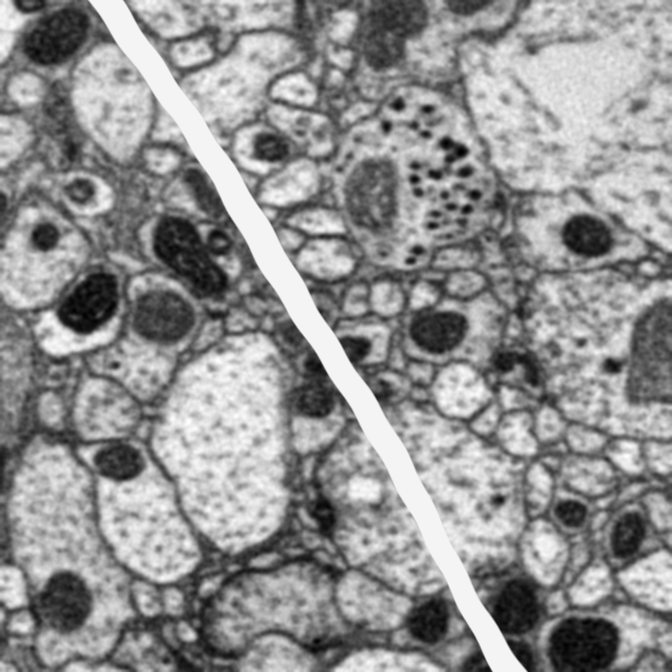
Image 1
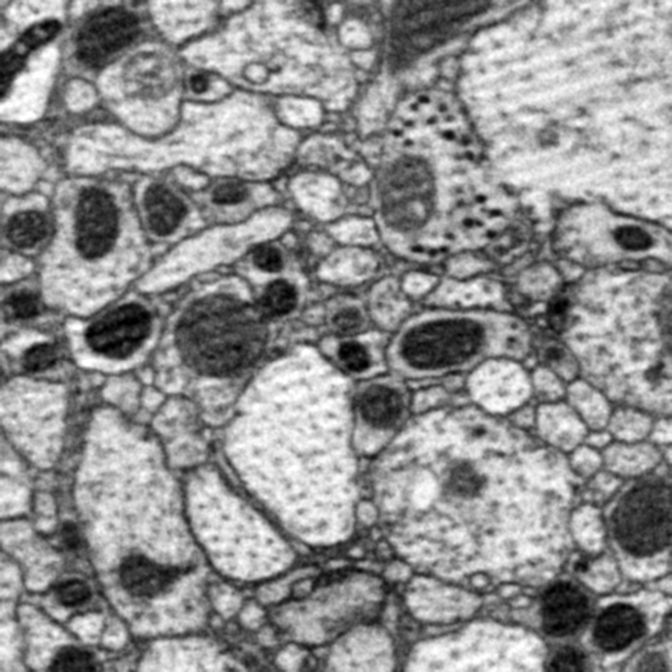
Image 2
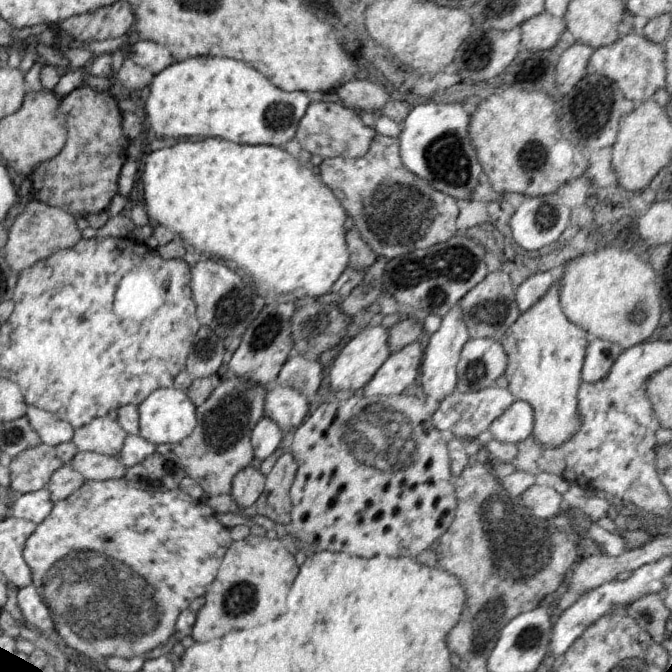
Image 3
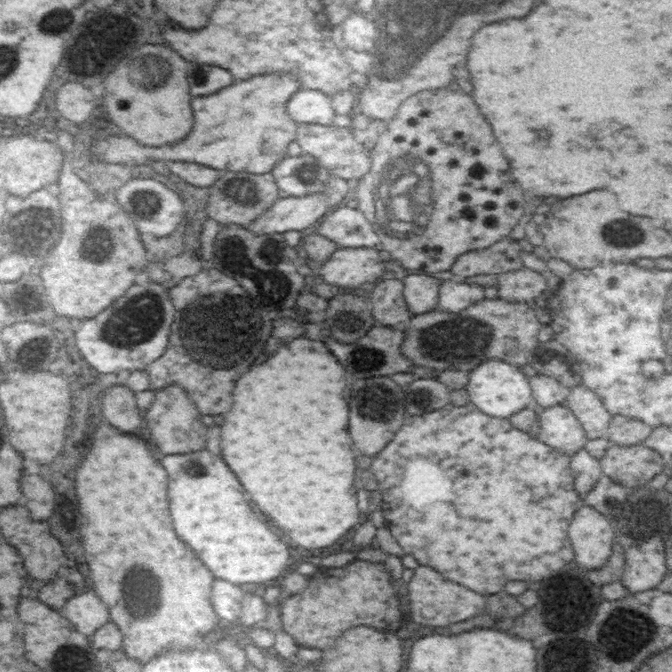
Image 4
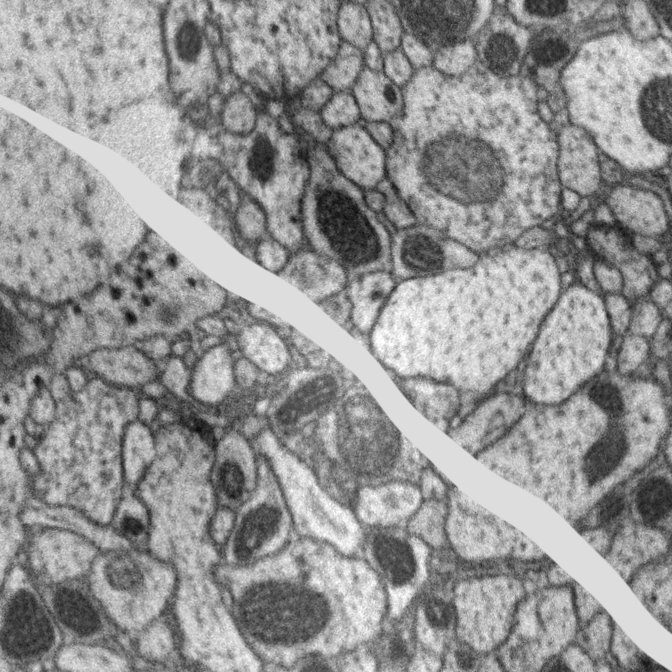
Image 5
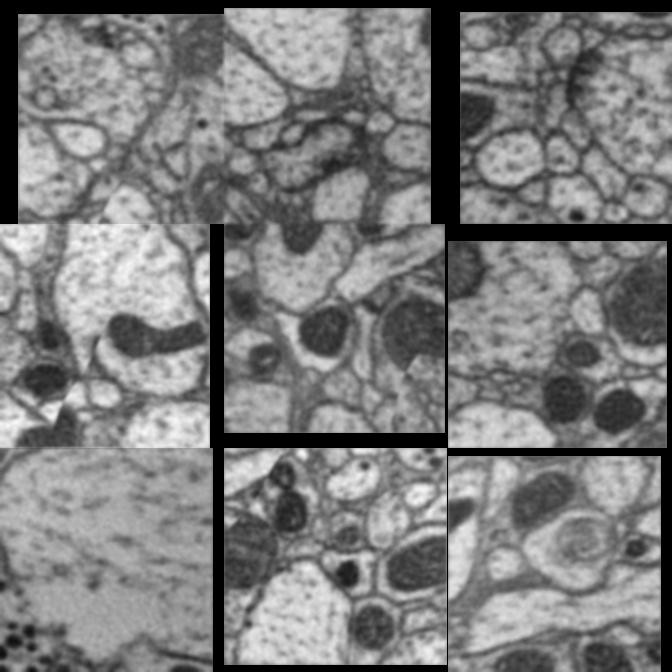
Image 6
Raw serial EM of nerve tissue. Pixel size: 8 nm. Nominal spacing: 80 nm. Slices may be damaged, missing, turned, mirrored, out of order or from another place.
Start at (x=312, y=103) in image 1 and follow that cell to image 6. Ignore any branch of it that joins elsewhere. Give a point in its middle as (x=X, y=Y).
(x=80, y=141)

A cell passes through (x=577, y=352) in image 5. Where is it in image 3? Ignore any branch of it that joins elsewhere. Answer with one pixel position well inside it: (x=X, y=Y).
(x=235, y=102)

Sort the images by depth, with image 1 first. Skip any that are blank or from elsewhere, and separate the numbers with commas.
1, 3, 4, 2, 6, 5

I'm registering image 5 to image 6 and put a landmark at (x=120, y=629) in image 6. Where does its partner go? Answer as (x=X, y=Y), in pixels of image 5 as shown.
(x=149, y=132)

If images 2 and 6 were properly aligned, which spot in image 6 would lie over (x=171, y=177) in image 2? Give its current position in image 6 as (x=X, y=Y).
(x=608, y=634)

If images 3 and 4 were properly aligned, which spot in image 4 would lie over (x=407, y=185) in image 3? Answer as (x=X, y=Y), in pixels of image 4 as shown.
(x=188, y=334)

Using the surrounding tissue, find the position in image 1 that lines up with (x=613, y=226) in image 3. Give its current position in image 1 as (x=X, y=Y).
(x=56, y=127)

